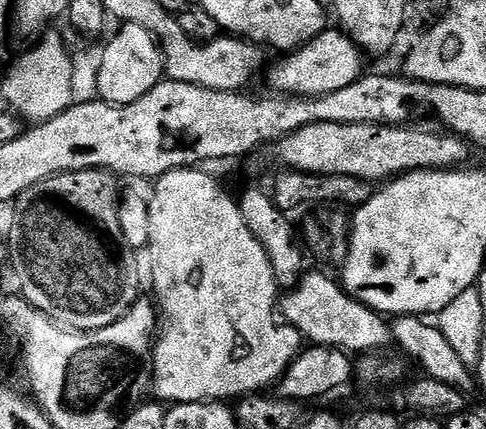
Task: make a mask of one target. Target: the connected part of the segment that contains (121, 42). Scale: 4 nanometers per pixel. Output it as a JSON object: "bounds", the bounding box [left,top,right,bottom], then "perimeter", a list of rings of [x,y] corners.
{"bounds":[97,23,164,105],"perimeter":[[[133,23],[123,24],[121,28],[102,53],[97,96],[113,105],[131,105],[136,103],[136,99],[144,99],[152,87],[164,80],[164,58],[159,38],[153,29]]]}

